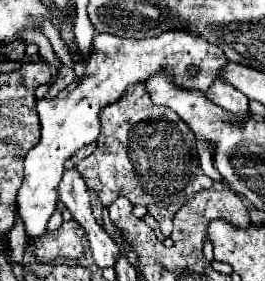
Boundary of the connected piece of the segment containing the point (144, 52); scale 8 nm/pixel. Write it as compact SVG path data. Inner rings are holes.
M167 30L159 38L147 40L125 40L113 34L95 34L93 46L95 54L91 54L91 58L85 62L83 80L63 88L53 100L37 100L41 140L25 156L25 180L17 196L19 214L25 222L25 232L29 238L43 236L47 232L47 222L51 214L57 210L57 186L63 176L63 162L71 158L71 154L77 152L81 146L97 140L101 130L99 112L105 106L117 102L125 94L127 86L145 82L149 76L157 72L165 72L167 76L171 76L171 82L175 86L205 92L213 84L219 66L227 62L225 54L217 46L211 46L203 38L189 36L185 30ZM189 66L199 68L197 78L187 76Z

